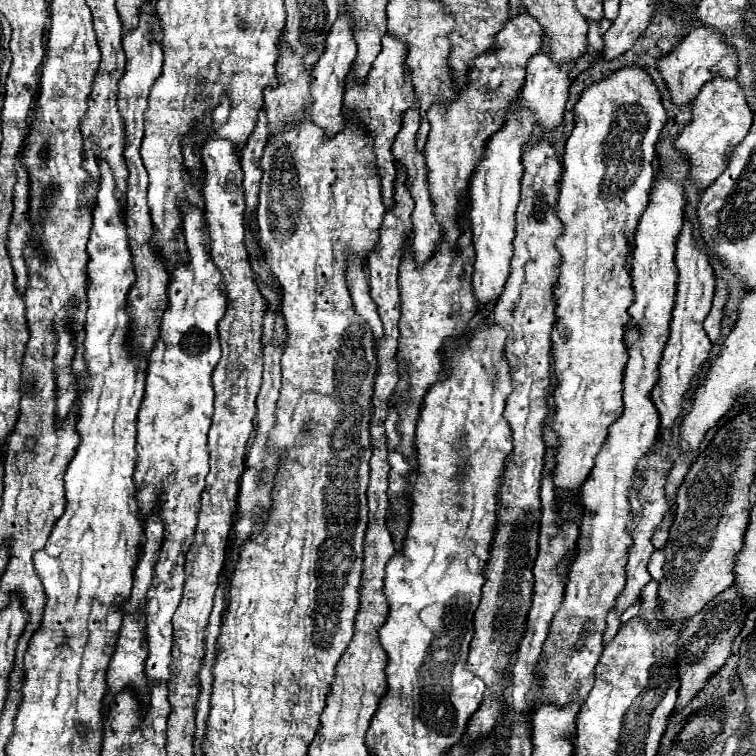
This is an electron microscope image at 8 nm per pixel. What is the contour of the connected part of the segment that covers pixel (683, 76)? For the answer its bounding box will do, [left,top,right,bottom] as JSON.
[657,25,737,107]

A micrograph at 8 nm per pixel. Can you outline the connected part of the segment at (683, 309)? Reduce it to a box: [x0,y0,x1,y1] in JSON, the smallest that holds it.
[651,221,715,443]

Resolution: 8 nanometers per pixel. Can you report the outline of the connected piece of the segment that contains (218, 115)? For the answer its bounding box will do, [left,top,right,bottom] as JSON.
[213,97,229,127]

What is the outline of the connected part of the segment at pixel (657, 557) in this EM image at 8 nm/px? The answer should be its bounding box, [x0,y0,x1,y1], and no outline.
[648,551,665,583]

